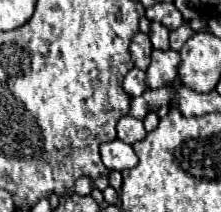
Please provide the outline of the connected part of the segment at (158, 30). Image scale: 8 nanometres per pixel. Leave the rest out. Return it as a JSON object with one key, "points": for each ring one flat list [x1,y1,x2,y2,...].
{"points":[[151,23,151,33,149,33,153,47,167,51,169,49,169,29,165,29,161,23]]}

